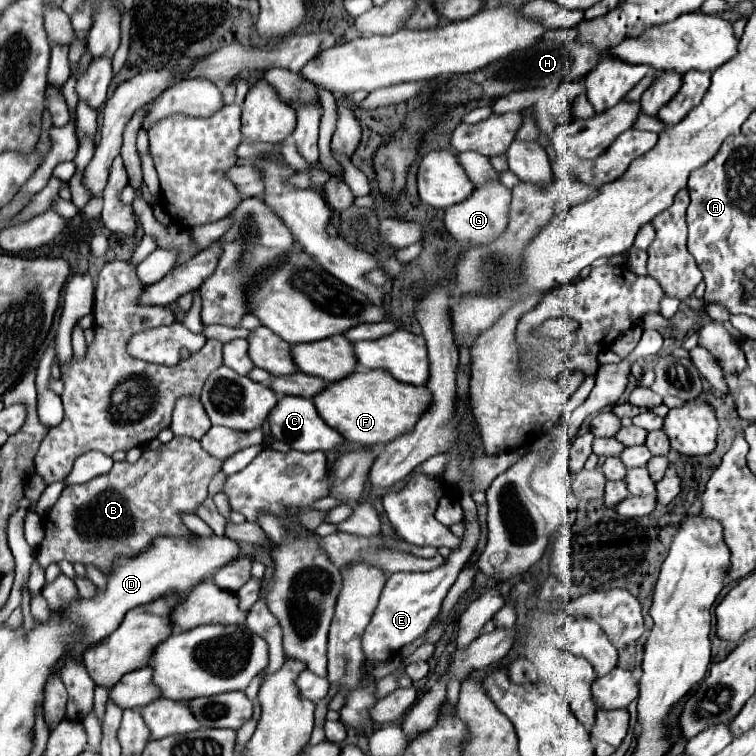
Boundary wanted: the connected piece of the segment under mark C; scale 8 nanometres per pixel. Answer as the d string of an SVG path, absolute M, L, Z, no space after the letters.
M292 395L282 397L276 403L276 407L272 409L272 413L268 415L268 419L270 419L270 429L272 429L274 437L278 441L284 441L286 445L290 445L296 451L304 451L304 453L332 451L344 443L344 437L336 429L328 427L324 423L324 419L318 415L314 403L310 399L304 399L304 397L292 397Z

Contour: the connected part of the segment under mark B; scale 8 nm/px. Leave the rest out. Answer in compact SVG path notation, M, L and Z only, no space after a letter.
M174 437L170 443L164 443L160 449L144 449L138 463L114 463L112 471L100 477L94 477L82 485L68 485L56 505L44 517L44 531L46 537L38 547L36 563L38 567L46 569L50 563L82 563L94 565L102 573L112 569L112 563L118 555L122 557L136 557L150 543L158 537L188 537L192 539L194 533L182 523L182 513L196 513L196 509L208 497L208 483L210 479L222 469L222 459L208 455L200 441L188 437Z

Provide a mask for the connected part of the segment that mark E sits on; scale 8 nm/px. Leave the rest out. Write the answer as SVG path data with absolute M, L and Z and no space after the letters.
M464 521L464 523L466 523L466 535L462 539L462 547L452 551L452 555L446 559L446 565L428 573L400 571L388 577L382 589L378 607L374 609L374 615L362 635L362 651L366 661L386 661L394 653L398 653L404 645L422 637L432 625L432 621L438 617L448 589L454 585L458 573L468 563L468 557L476 549L476 543L480 537L480 527L476 521Z

